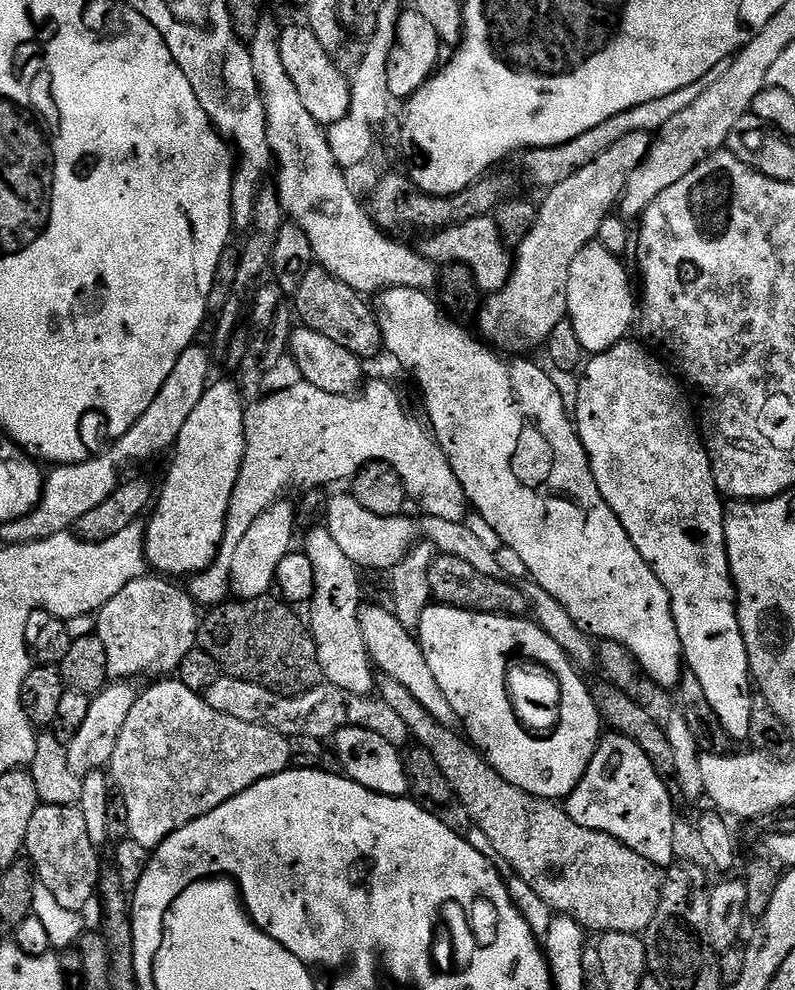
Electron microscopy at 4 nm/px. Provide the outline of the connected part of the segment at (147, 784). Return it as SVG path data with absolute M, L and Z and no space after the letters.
M164 678L159 682L161 684L152 684L142 692L143 699L136 699L130 714L126 714L126 726L122 726L122 734L118 734L118 746L114 746L110 765L111 779L115 787L116 784L120 787L121 798L137 800L142 807L148 808L144 812L146 819L158 819L160 812L156 808L165 807L164 820L168 824L132 824L126 830L134 842L149 850L155 850L166 837L176 832L177 821L202 818L218 810L222 802L230 802L230 798L242 794L242 790L250 790L250 786L274 774L287 772L292 764L289 737L266 726L230 718L230 714L218 714L214 706L204 701L201 693L188 689L179 678Z

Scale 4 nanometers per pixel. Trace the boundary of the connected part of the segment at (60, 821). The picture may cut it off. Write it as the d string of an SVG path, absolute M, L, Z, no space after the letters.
M43 804L34 812L34 817L30 818L29 829L27 830L27 842L25 851L37 875L39 883L42 883L50 893L57 899L59 905L66 910L83 913L85 907L95 899L99 889L100 873L102 863L98 858L98 848L90 842L88 829L84 815L77 805L70 807L54 806L53 804Z

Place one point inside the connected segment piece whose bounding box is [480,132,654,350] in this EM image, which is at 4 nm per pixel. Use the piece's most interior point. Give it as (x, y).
(524, 313)

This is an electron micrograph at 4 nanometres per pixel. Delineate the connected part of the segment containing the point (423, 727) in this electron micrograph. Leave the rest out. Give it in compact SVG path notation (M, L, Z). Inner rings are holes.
M381 675L378 680L378 696L391 706L406 722L408 735L417 745L424 747L434 756L438 764L438 770L445 775L449 785L461 800L473 825L479 831L490 838L490 846L494 846L496 856L504 859L514 871L520 875L520 880L541 900L549 904L553 913L569 916L576 920L589 933L603 934L606 932L630 932L633 934L643 933L650 926L654 914L660 905L662 890L664 889L665 873L661 865L642 858L630 846L618 842L610 834L602 834L598 830L586 830L586 826L578 826L574 818L570 818L567 807L561 806L554 800L543 800L537 796L526 794L526 790L518 790L498 770L488 765L488 761L480 754L480 749L473 746L459 731L453 727L438 722L402 686L402 682L396 682L394 678Z

